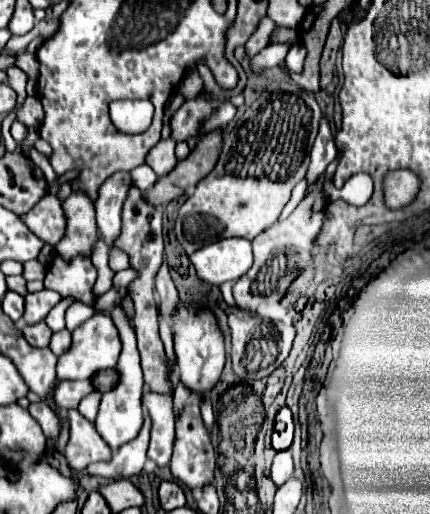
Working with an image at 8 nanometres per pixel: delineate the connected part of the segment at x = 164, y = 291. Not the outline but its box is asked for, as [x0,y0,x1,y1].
[156,259,178,317]

